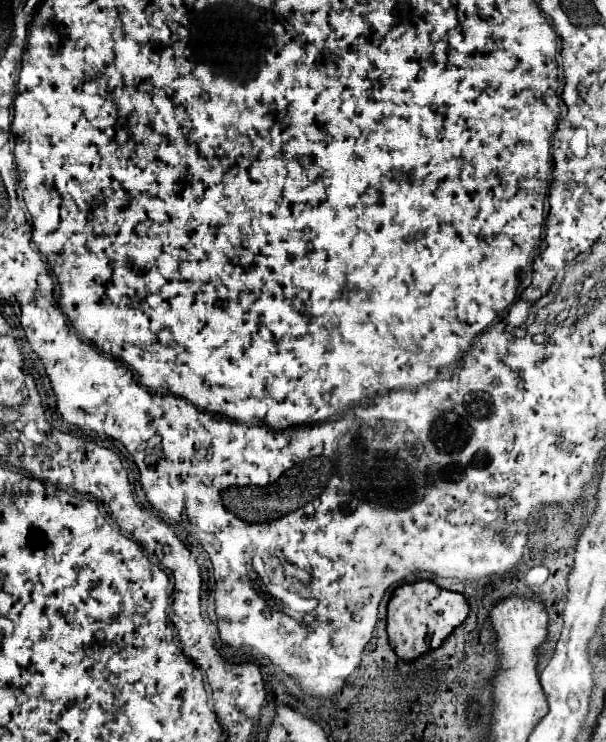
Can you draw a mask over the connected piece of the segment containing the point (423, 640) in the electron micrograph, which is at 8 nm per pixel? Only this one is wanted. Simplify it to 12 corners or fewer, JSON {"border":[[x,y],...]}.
{"border":[[422,580],[388,602],[390,646],[404,662],[440,648],[466,620],[462,594]]}

